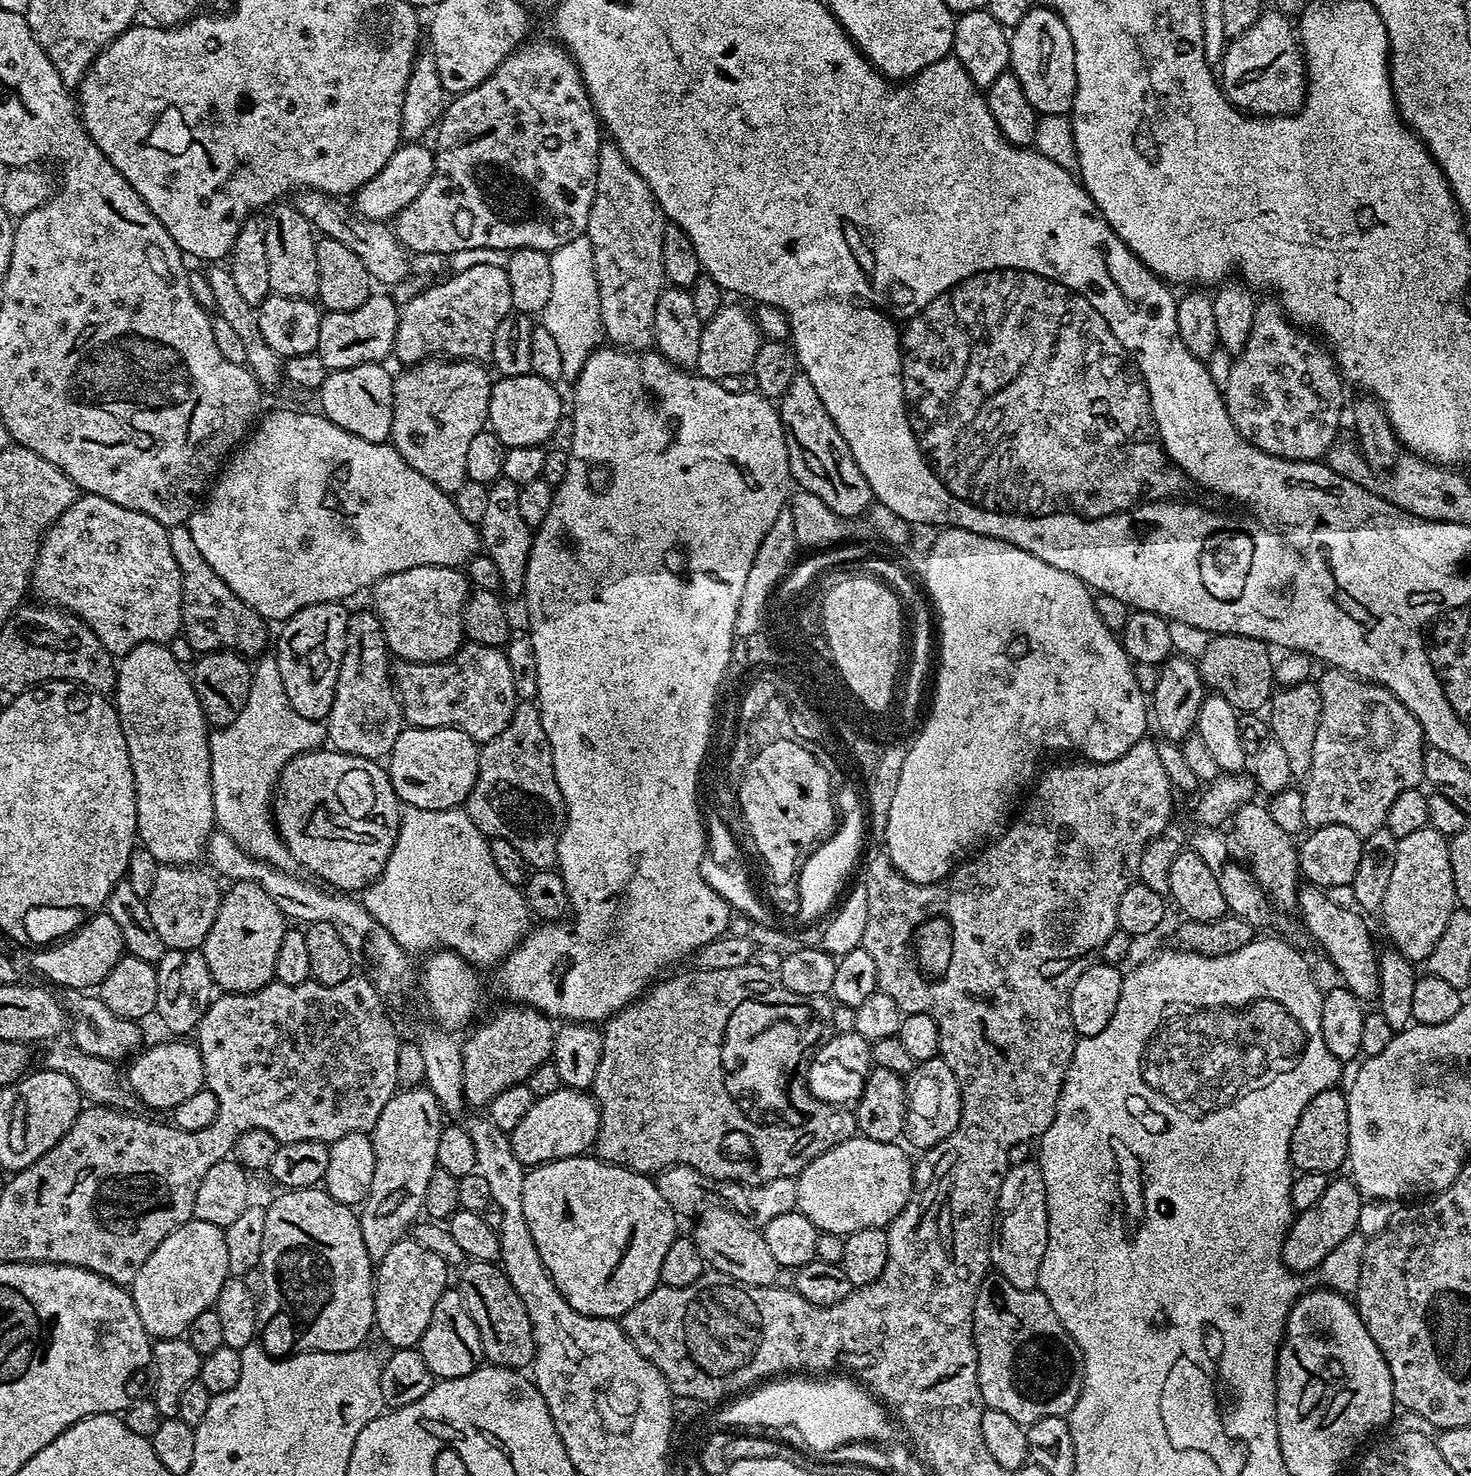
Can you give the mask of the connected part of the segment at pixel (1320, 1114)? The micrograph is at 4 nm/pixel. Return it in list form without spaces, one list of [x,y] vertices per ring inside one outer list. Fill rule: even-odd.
[[[1339,1087],[1322,1090],[1322,1094],[1314,1094],[1302,1110],[1302,1118],[1298,1118],[1298,1126],[1294,1126],[1294,1134],[1290,1138],[1290,1158],[1292,1167],[1297,1173],[1326,1172],[1336,1174],[1345,1167],[1348,1158],[1348,1139],[1350,1138],[1350,1114],[1348,1113],[1348,1097]]]

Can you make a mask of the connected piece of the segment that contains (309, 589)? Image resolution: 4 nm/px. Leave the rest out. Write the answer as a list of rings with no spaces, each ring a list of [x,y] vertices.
[[[272,412],[264,421],[261,419],[251,435],[247,437],[243,447],[227,461],[226,467],[215,477],[207,493],[206,502],[201,503],[186,522],[190,530],[190,538],[194,538],[202,558],[210,562],[210,570],[214,570],[214,574],[218,574],[218,578],[222,578],[222,582],[226,582],[226,586],[230,586],[230,590],[234,590],[234,594],[242,598],[242,602],[249,604],[259,616],[264,617],[265,621],[283,622],[298,610],[311,604],[321,604],[331,600],[347,601],[347,596],[352,596],[363,588],[371,589],[379,580],[390,574],[398,574],[402,570],[410,570],[418,566],[460,568],[477,555],[478,545],[481,543],[477,525],[466,522],[466,518],[458,514],[458,506],[449,493],[438,490],[434,482],[422,478],[418,470],[411,468],[397,454],[391,443],[366,442],[342,430],[337,424],[330,422],[327,416],[313,412]]]

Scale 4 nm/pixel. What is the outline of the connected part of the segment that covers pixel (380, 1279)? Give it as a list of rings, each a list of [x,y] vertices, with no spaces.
[[[414,1239],[399,1240],[390,1246],[390,1250],[386,1250],[386,1258],[378,1261],[374,1268],[374,1328],[377,1333],[380,1331],[389,1349],[415,1348],[419,1345],[426,1325],[430,1323],[430,1314],[434,1314],[434,1302],[438,1302],[449,1287],[448,1272],[448,1263],[438,1258],[434,1250],[418,1246]]]

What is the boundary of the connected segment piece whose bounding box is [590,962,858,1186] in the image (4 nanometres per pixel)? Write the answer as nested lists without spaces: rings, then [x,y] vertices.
[[[753,962],[746,966],[734,966],[734,970],[702,970],[696,968],[691,971],[684,972],[681,976],[672,976],[669,980],[661,979],[659,983],[649,987],[647,991],[637,996],[632,1003],[626,1005],[621,1012],[617,1012],[603,1025],[602,1062],[598,1062],[598,1070],[594,1074],[594,1082],[590,1089],[596,1105],[600,1107],[600,1125],[598,1126],[598,1134],[594,1145],[595,1155],[599,1159],[606,1161],[607,1164],[616,1164],[620,1168],[628,1168],[631,1172],[641,1174],[659,1174],[665,1168],[673,1168],[675,1164],[681,1164],[682,1166],[690,1166],[694,1170],[698,1170],[698,1174],[706,1174],[715,1180],[730,1180],[734,1184],[745,1186],[763,1186],[774,1182],[774,1178],[795,1178],[799,1176],[800,1171],[807,1164],[814,1162],[814,1158],[818,1158],[826,1150],[833,1148],[835,1144],[846,1142],[852,1136],[857,1135],[856,1114],[848,1106],[836,1106],[831,1110],[824,1106],[816,1106],[816,1109],[812,1112],[812,1117],[808,1121],[805,1119],[799,1126],[781,1123],[761,1124],[751,1120],[740,1109],[738,1102],[734,1102],[734,1098],[730,1098],[730,1090],[726,1090],[726,1082],[724,1081],[722,1046],[724,1045],[726,1026],[730,1022],[730,1014],[734,1014],[734,1010],[738,1010],[738,1006],[742,1006],[742,1002],[747,1000],[764,997],[772,1002],[792,1002],[797,999],[797,996],[794,991],[788,990],[783,985],[779,975],[773,969],[771,972],[770,969],[763,968],[759,962]]]

